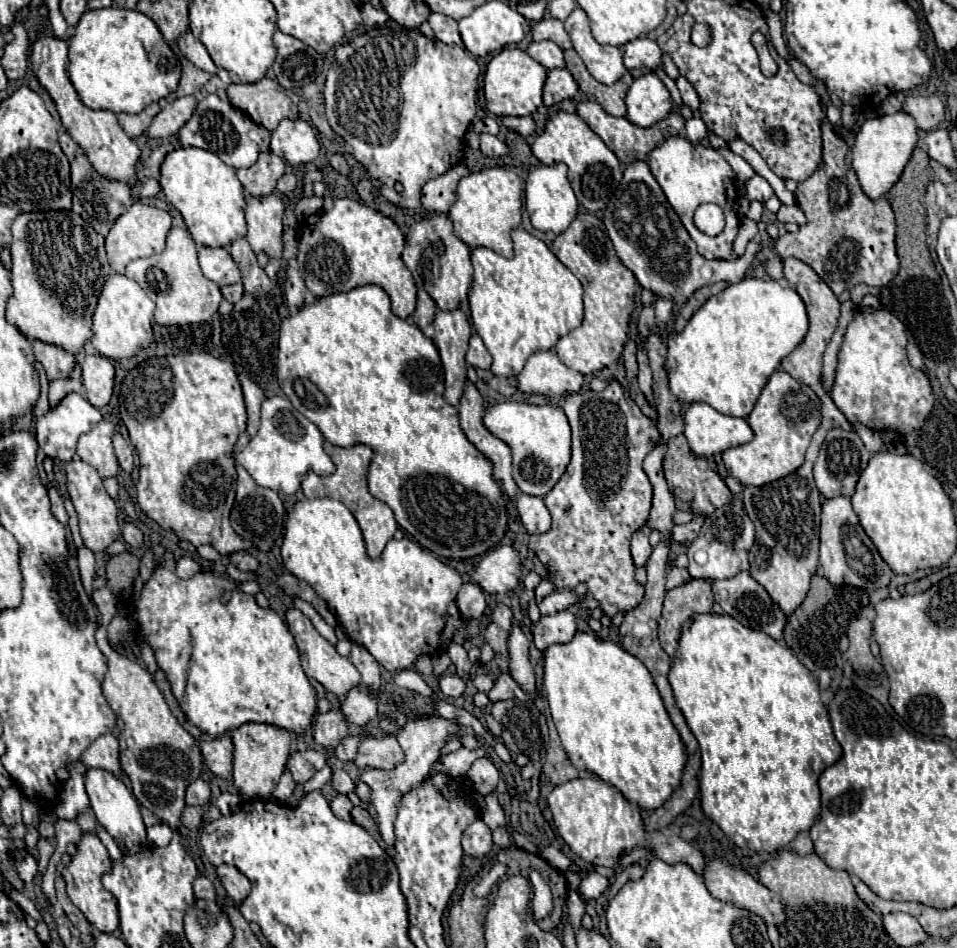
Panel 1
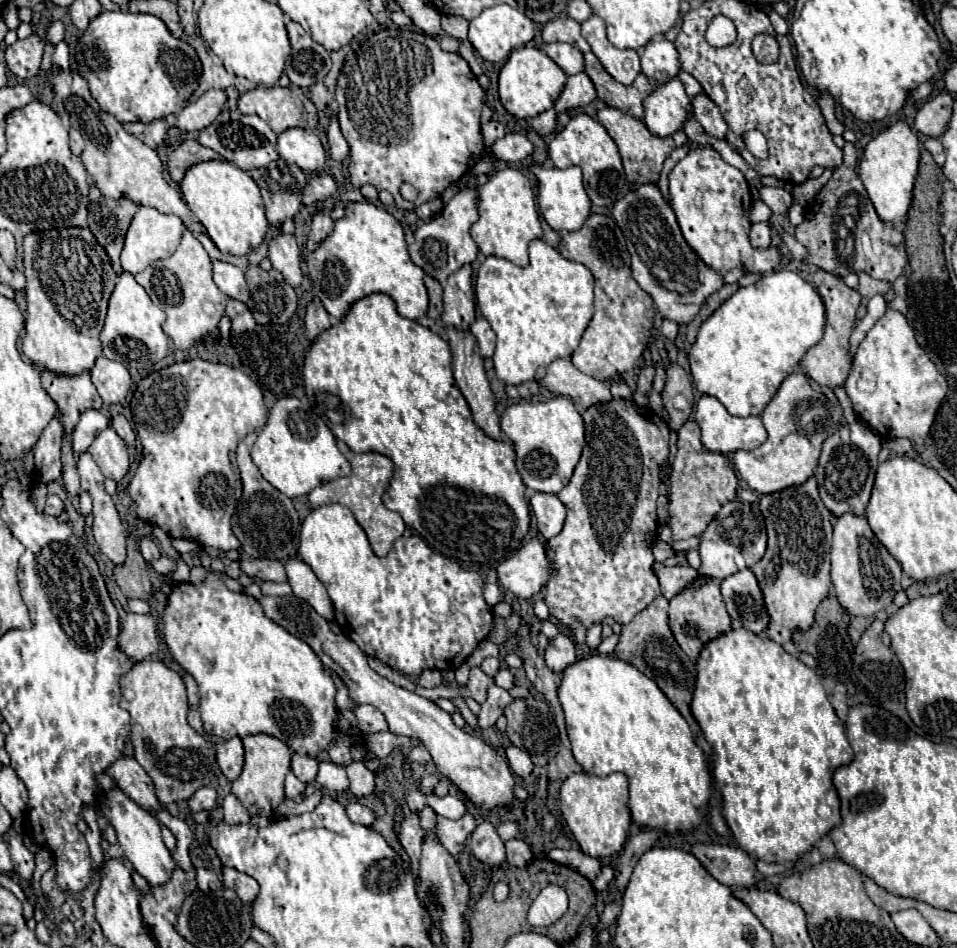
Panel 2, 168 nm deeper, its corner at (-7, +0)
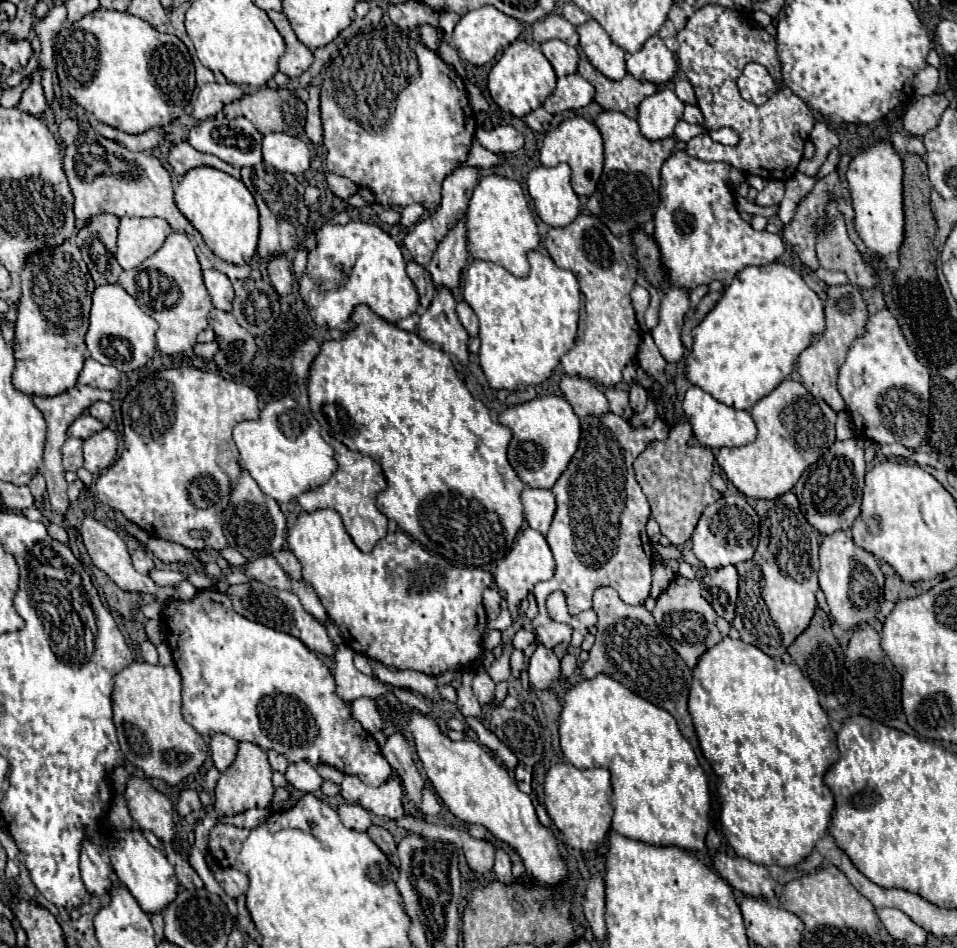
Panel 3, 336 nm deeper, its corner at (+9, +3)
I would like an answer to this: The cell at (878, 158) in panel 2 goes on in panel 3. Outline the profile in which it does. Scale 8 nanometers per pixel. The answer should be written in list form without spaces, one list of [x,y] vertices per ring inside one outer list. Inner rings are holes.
[[[876,141],[864,151],[860,151],[848,165],[846,171],[848,187],[852,193],[852,207],[856,213],[854,227],[860,235],[860,239],[866,243],[868,249],[878,253],[880,257],[886,257],[888,253],[898,253],[902,245],[902,235],[904,235],[904,211],[902,211],[902,159],[894,151],[890,141]]]

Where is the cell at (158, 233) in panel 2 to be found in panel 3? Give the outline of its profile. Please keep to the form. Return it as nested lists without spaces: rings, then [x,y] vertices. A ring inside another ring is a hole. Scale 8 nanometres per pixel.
[[[122,217],[118,227],[118,249],[114,253],[120,267],[138,267],[162,247],[170,231],[170,225],[158,217]]]

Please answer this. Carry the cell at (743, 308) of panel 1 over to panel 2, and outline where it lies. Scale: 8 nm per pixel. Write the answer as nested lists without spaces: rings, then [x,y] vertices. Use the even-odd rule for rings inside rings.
[[[790,270],[768,272],[756,284],[738,288],[700,326],[688,356],[692,382],[702,394],[718,398],[730,414],[760,416],[782,380],[820,342],[824,324],[824,302],[810,282]]]

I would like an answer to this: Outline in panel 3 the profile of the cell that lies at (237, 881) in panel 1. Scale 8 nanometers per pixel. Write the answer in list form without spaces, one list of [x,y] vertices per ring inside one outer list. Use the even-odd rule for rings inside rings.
[[[232,867],[218,869],[218,871],[214,871],[214,877],[222,885],[224,893],[232,899],[238,899],[240,895],[244,895],[248,891],[248,877],[242,871],[236,871]]]

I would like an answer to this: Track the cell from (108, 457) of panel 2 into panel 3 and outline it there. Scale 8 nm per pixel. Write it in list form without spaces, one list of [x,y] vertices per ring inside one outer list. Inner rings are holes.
[[[102,429],[102,431],[94,433],[92,437],[84,439],[82,449],[84,449],[84,469],[98,475],[114,463],[118,439],[116,439],[114,431]]]

